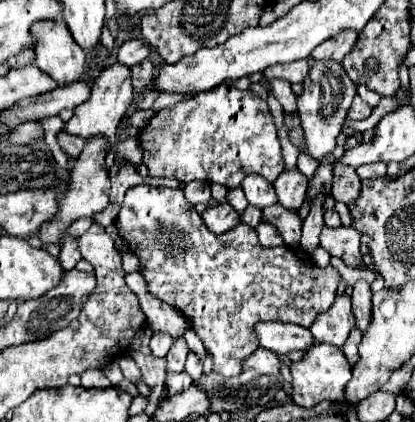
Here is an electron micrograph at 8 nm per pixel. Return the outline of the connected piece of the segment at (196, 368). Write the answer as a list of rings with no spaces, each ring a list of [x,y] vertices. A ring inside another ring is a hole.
[[[190,352],[186,358],[186,372],[194,382],[200,380],[200,376],[202,376],[202,362],[198,360],[198,356],[194,352]]]

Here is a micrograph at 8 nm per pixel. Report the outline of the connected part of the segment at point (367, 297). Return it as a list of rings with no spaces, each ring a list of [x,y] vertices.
[[[358,282],[352,292],[352,312],[356,316],[356,326],[364,332],[372,320],[372,292],[368,282]]]

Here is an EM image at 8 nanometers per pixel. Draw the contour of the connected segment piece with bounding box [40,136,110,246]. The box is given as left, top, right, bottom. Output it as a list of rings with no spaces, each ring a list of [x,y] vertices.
[[[88,138],[86,146],[82,150],[82,154],[78,156],[74,170],[72,170],[72,186],[68,190],[68,194],[64,198],[58,200],[58,214],[52,222],[46,222],[40,228],[40,240],[44,246],[58,242],[66,230],[66,226],[70,226],[74,220],[82,218],[82,216],[94,216],[98,212],[102,212],[108,206],[108,168],[106,168],[106,154],[108,154],[108,140],[106,138]]]

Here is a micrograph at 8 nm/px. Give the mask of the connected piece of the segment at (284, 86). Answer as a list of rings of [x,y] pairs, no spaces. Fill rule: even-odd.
[[[270,80],[272,94],[278,98],[278,102],[284,106],[286,112],[296,112],[296,94],[292,92],[290,84],[284,80]]]

